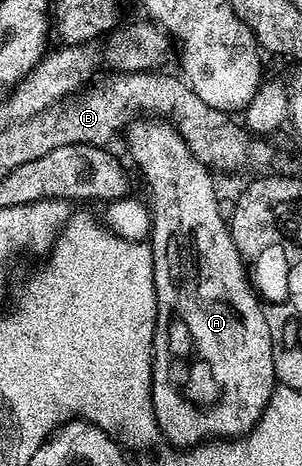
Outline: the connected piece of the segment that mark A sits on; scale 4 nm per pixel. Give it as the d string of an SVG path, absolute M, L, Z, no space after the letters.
M156 116L136 117L126 127L127 150L133 161L139 165L145 181L151 185L149 209L151 211L151 233L149 245L151 247L151 267L153 268L153 284L155 285L155 299L157 300L157 316L155 317L155 335L151 345L151 403L155 409L155 419L160 433L173 442L179 444L199 444L204 440L234 440L252 429L259 422L267 401L271 399L271 392L277 385L275 377L275 361L273 360L273 344L269 336L269 324L265 324L263 304L259 295L255 293L237 248L233 244L231 228L226 217L219 215L219 198L215 195L215 182L200 158L187 146L187 142L178 133L170 121Z

